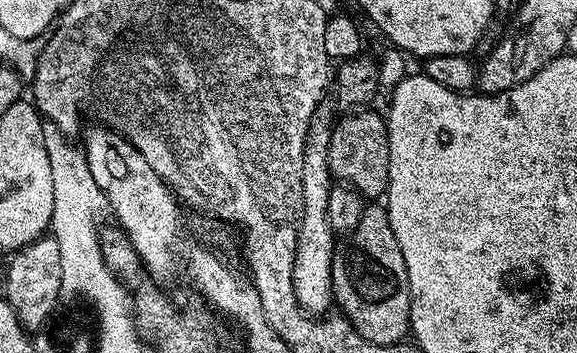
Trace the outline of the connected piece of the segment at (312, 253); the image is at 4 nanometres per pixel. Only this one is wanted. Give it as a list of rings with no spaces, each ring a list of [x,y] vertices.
[[[325,108],[318,109],[309,125],[309,135],[303,152],[303,212],[299,224],[299,240],[295,248],[295,268],[293,269],[295,300],[306,314],[314,316],[324,315],[335,302],[333,296],[335,235],[327,220],[327,200],[331,189],[331,175],[327,164],[330,133],[331,118],[329,122],[328,112]]]

